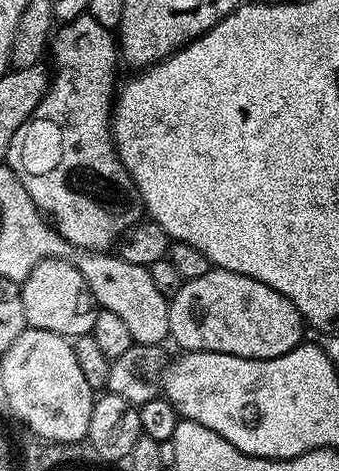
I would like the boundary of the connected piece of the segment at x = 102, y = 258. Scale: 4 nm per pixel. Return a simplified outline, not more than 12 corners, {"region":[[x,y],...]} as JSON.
{"region":[[115,253],[73,262],[96,304],[136,343],[171,334],[169,299],[150,270]]}

